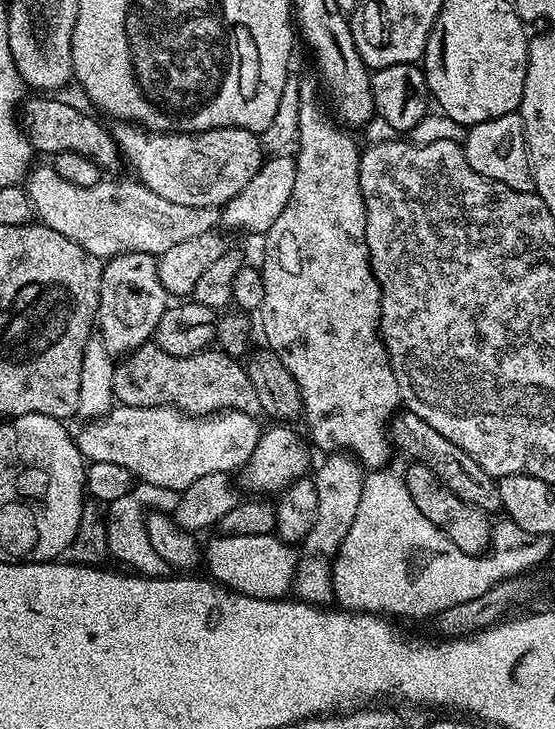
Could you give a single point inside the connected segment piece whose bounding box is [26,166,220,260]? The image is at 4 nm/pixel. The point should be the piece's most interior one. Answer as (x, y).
(112, 217)

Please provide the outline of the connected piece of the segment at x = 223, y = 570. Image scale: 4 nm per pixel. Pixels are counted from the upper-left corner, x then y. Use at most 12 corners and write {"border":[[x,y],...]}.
{"border":[[275,534],[221,535],[207,575],[263,600],[289,595],[298,552]]}

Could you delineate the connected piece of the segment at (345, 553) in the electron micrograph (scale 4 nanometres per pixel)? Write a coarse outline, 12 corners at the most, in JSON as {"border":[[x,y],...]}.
{"border":[[365,475],[332,564],[346,612],[429,616],[537,563],[467,556],[399,475]]}

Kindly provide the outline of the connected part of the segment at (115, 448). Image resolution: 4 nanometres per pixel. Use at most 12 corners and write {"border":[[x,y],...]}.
{"border":[[116,406],[83,425],[88,462],[180,493],[243,469],[244,412]]}

